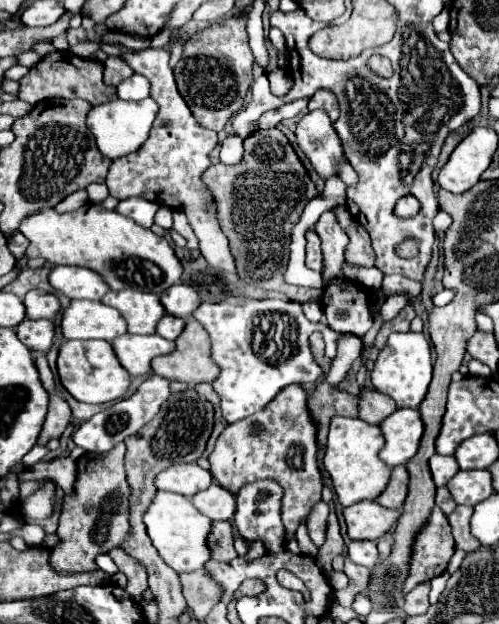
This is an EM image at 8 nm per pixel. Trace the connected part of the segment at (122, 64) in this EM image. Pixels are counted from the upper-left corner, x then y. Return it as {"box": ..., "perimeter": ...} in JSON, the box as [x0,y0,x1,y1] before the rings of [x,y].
{"box":[104,58,134,86],"perimeter":[[[108,58],[104,62],[104,80],[106,84],[114,84],[118,86],[122,80],[130,78],[130,74],[134,74],[134,70],[128,66],[128,62],[124,58]]]}

